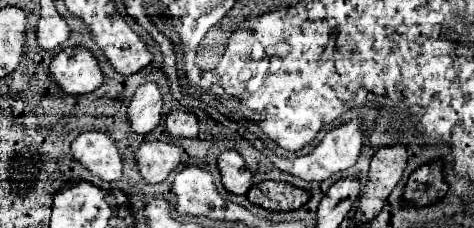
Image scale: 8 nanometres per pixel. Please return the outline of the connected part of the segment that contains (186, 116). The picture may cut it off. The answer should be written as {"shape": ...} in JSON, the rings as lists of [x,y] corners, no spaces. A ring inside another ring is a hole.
{"shape":[[[172,110],[166,116],[166,130],[172,136],[184,136],[184,138],[192,138],[198,134],[200,128],[200,120],[190,114],[190,112],[182,112],[182,110]]]}

